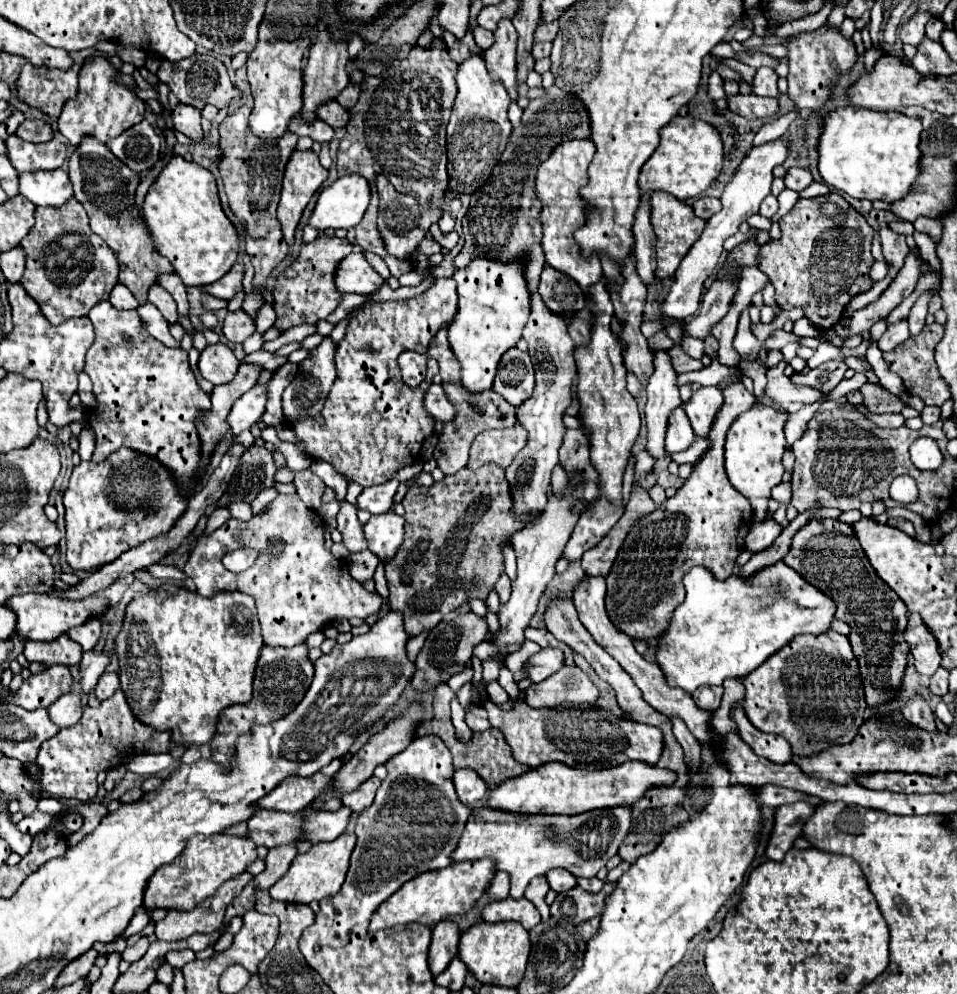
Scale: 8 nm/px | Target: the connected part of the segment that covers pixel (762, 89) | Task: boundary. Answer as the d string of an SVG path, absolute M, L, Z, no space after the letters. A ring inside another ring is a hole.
M760 67L754 75L752 93L762 95L762 97L778 97L776 81L778 81L778 75L774 73L772 67Z

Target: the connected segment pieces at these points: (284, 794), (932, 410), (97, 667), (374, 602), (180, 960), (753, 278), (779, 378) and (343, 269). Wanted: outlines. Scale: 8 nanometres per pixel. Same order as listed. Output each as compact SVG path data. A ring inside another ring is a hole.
M334 759L330 765L314 773L314 777L288 777L286 781L282 781L282 785L278 785L278 789L272 789L266 797L262 797L256 807L296 813L310 805L322 793L322 789L332 781L338 769L340 761Z
M926 406L920 413L920 417L925 425L931 425L940 419L941 409L937 406Z
M94 651L84 653L79 665L80 680L85 680L82 683L82 693L88 694L95 688L98 677L104 673L108 663L110 663L110 659L102 653L94 653Z
M298 493L278 495L266 511L252 515L250 521L228 519L210 537L200 539L184 573L196 583L196 591L204 597L212 597L216 591L242 591L252 595L256 599L264 645L270 647L304 643L310 633L322 631L338 619L366 619L378 613L382 603L378 593L368 593L362 583L350 575L346 561L338 561L324 547L324 523L304 505ZM242 547L256 549L258 559L250 569L230 573L222 565L222 557Z
M184 949L184 951L168 951L166 953L166 963L170 963L172 967L184 967L192 959L196 959L196 953L190 951L190 949Z
M744 267L738 283L738 293L734 297L734 305L730 307L728 315L732 315L732 319L738 319L740 313L752 303L754 293L762 291L766 283L768 283L768 277L758 267Z
M782 360L776 367L768 369L768 385L764 389L764 395L776 401L780 407L784 407L788 413L794 413L802 409L802 405L808 405L820 399L822 393L804 385L792 383L792 379L784 375L787 365L786 361Z
M350 253L338 265L338 273L334 273L334 285L338 285L340 293L360 293L368 295L376 291L384 279L370 267L362 253Z

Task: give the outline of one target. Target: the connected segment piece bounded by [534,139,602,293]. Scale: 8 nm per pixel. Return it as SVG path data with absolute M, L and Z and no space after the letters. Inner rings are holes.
M570 139L560 143L550 157L538 165L536 171L536 197L542 205L540 211L540 221L544 227L544 237L542 237L542 249L546 253L546 263L552 265L554 269L570 275L572 279L578 281L578 285L584 289L584 293L588 291L588 287L592 283L596 283L602 277L602 267L600 267L600 259L596 255L592 255L592 259L584 259L580 255L580 249L576 245L576 241L572 239L572 233L576 227L580 227L584 223L584 203L578 197L578 189L582 185L586 185L588 181L588 165L594 157L594 143L590 139Z

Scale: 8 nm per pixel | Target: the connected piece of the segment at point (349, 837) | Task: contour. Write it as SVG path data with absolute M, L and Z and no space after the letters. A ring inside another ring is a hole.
M348 831L348 833L342 833L342 837L336 837L334 841L312 845L310 851L294 857L288 873L284 877L280 877L280 881L276 881L268 889L270 895L276 901L290 901L290 903L304 903L304 905L308 905L312 901L320 901L328 895L330 897L336 895L348 873L348 861L350 861L354 843L356 843L356 835L352 831ZM296 891L306 891L306 893L296 893Z

